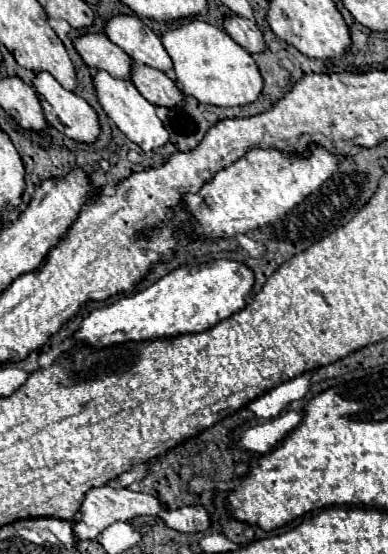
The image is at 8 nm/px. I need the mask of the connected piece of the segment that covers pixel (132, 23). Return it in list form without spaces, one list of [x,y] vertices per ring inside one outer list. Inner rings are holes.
[[[114,16],[106,24],[106,36],[138,64],[146,64],[160,72],[172,68],[162,40],[136,16]]]

